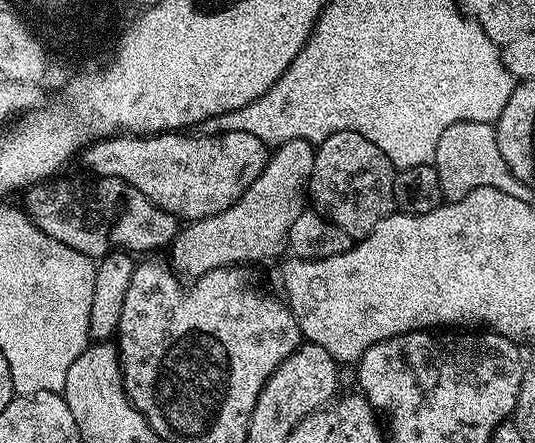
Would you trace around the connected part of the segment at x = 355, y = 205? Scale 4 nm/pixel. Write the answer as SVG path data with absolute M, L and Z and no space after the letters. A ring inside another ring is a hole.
M356 132L329 134L329 138L322 140L315 150L313 174L309 185L310 203L311 200L315 203L312 205L323 213L326 220L331 220L337 226L341 226L341 230L345 230L345 234L349 234L352 241L361 241L371 233L373 226L377 226L377 222L381 222L381 218L396 211L393 198L396 171L397 169L389 162L389 158L385 158L385 154L377 150L377 146L369 142L369 138Z

